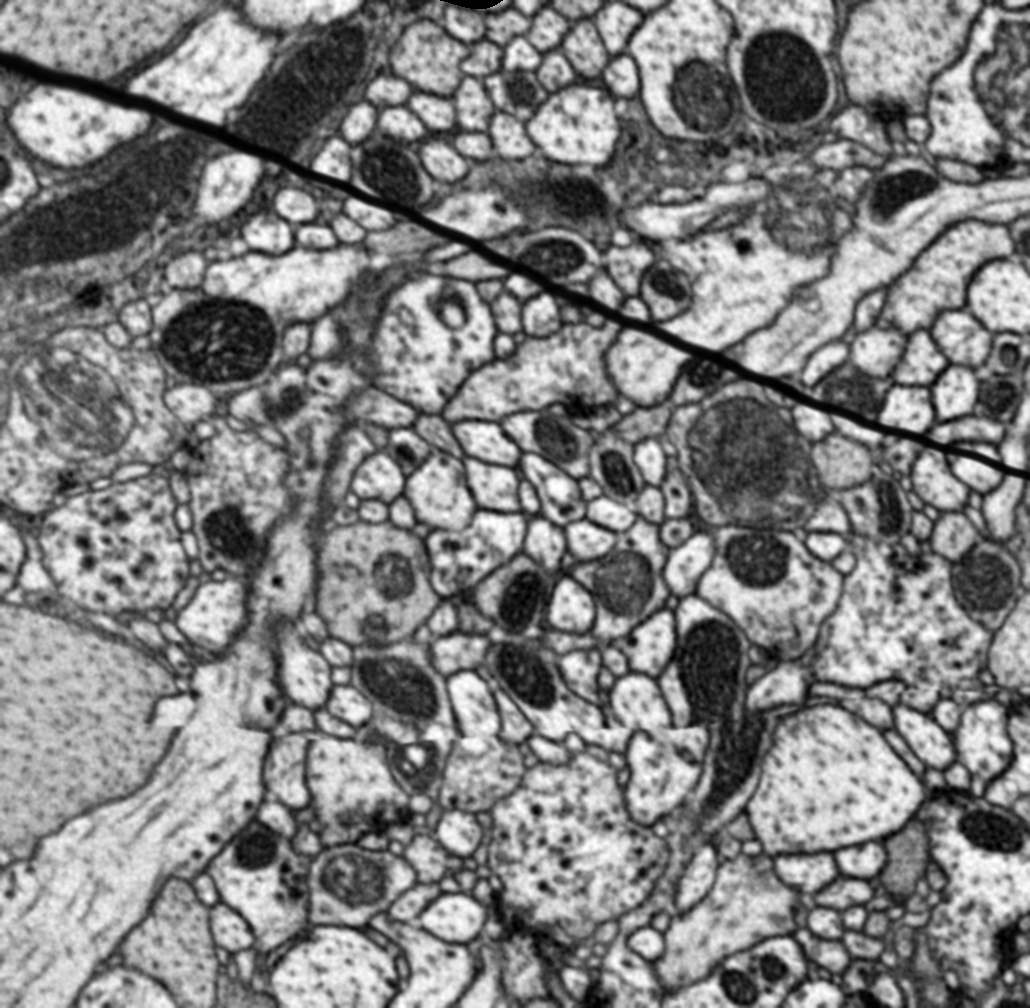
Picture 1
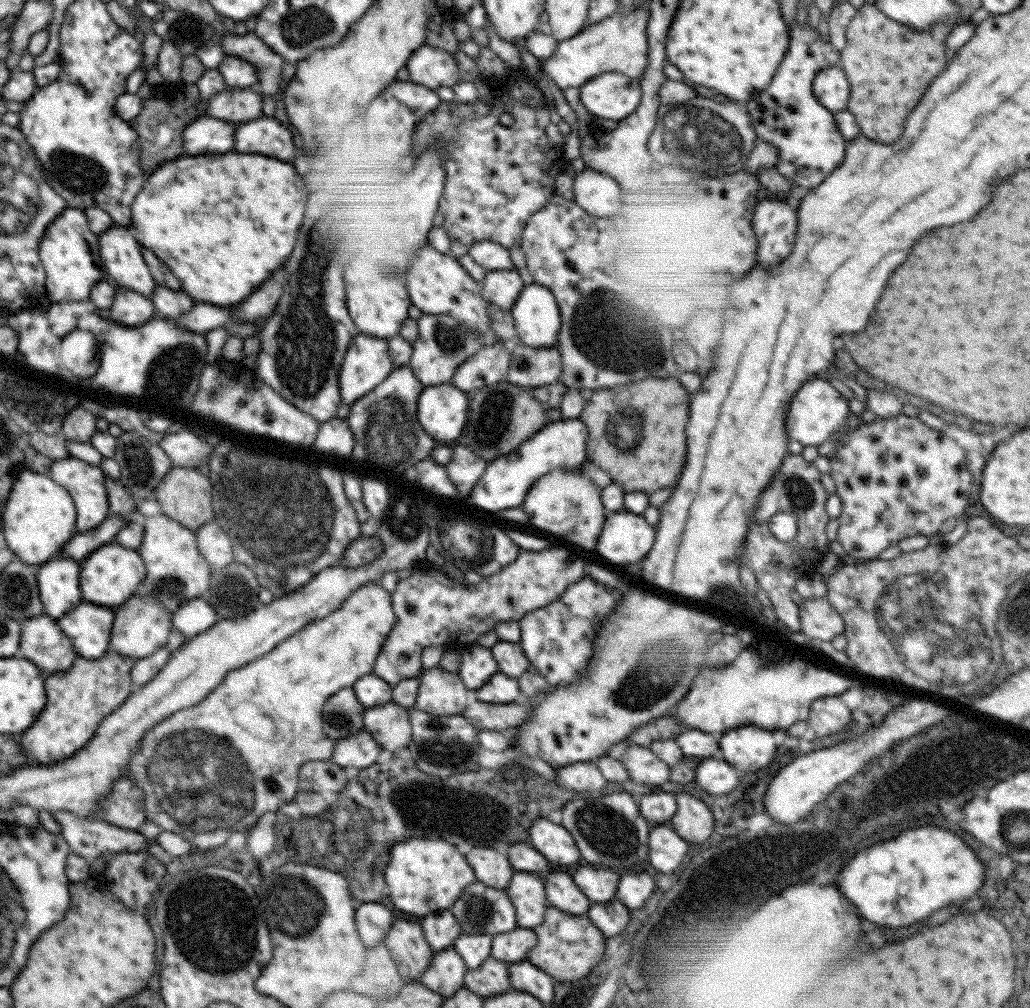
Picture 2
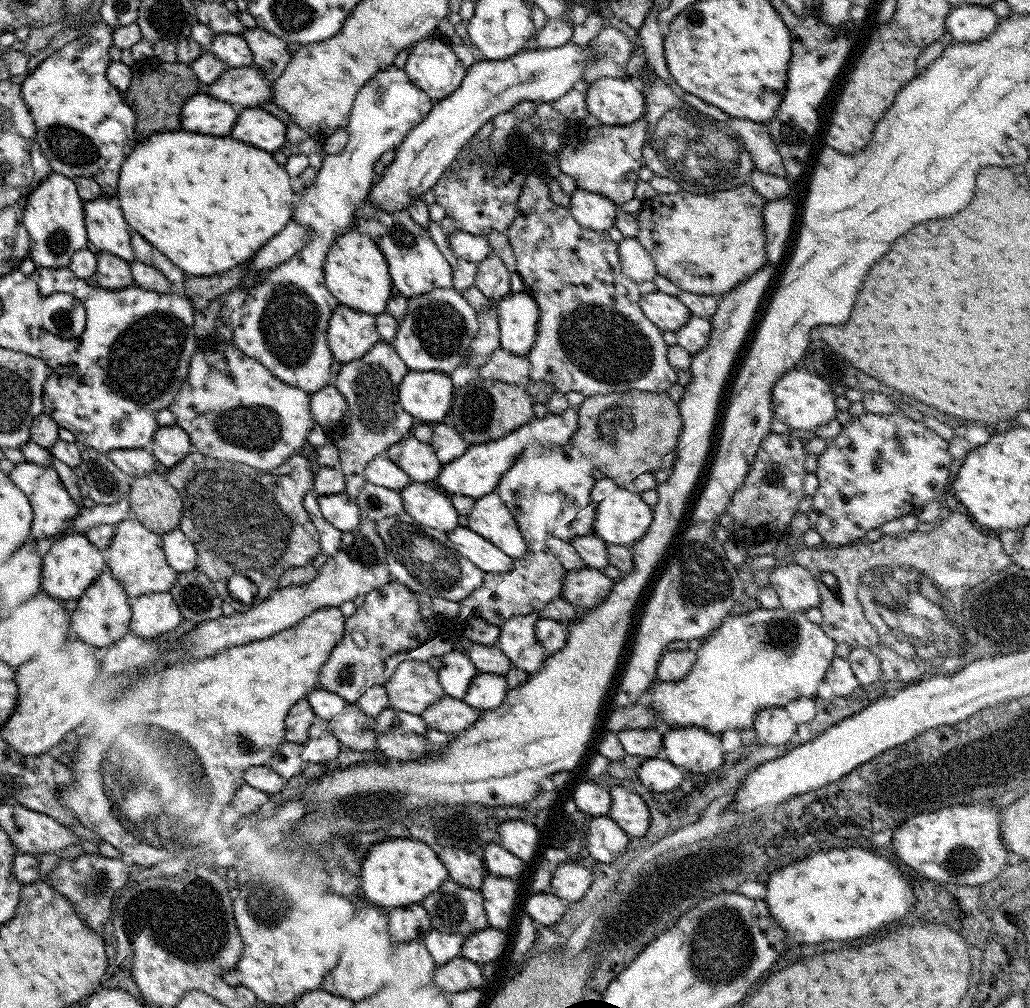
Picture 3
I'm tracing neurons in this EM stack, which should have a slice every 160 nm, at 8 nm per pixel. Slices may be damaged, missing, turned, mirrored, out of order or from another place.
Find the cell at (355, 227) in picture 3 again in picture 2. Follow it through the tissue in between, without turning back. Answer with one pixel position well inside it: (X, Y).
(437, 285)

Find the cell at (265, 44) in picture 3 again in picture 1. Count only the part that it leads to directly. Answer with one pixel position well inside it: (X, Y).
(832, 955)

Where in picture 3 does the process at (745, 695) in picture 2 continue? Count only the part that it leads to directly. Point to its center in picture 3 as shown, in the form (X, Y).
(764, 661)

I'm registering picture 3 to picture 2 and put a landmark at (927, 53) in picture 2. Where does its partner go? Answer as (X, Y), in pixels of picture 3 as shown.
(892, 65)

